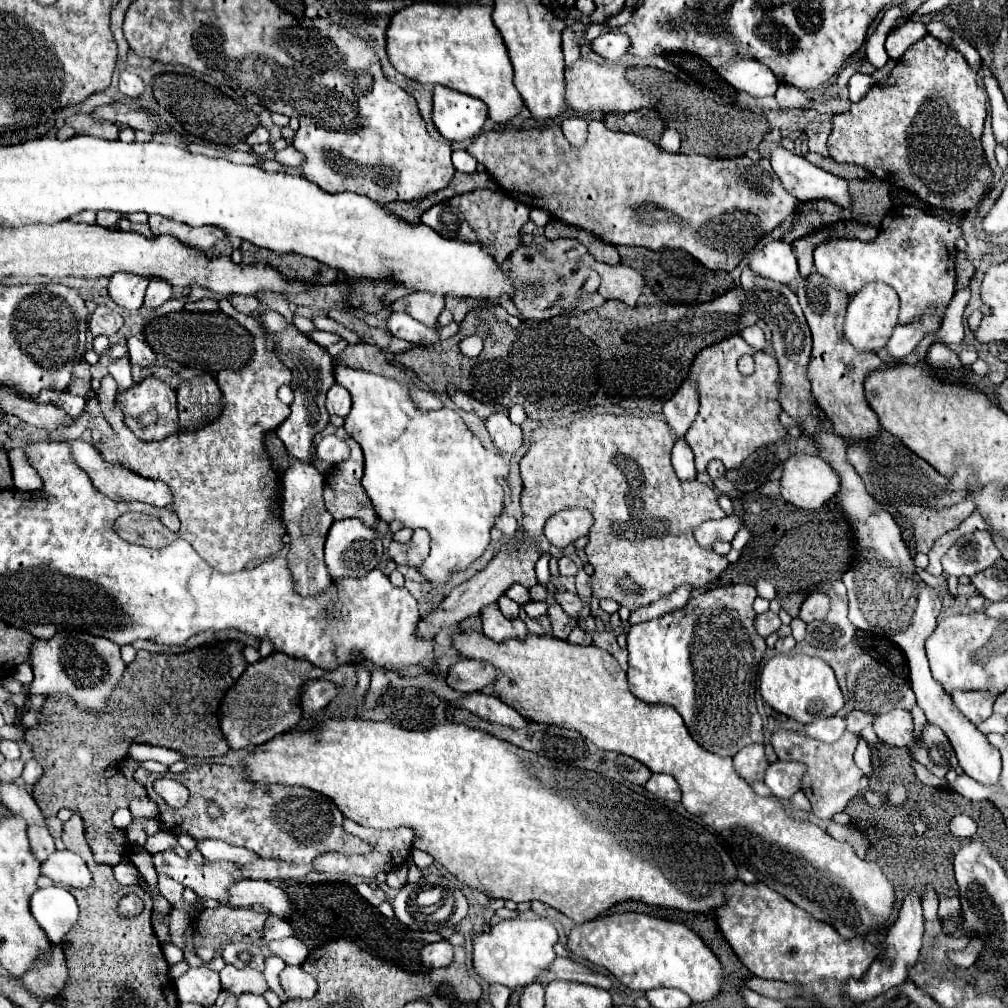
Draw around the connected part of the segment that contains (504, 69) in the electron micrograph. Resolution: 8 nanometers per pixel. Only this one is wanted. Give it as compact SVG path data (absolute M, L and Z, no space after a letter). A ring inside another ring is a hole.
M415 2L395 14L387 28L387 54L397 72L421 84L441 84L445 88L469 94L487 104L493 124L507 124L523 110L523 100L513 84L513 66L497 26L491 20L491 6L441 6L435 2Z

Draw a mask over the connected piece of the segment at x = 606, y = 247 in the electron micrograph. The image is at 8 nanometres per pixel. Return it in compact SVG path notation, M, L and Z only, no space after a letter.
M561 222L561 238L575 238L579 240L587 250L589 254L599 260L599 262L605 262L605 264L619 264L619 252L615 250L615 246L611 244L603 244L599 242L595 236L591 236L589 232L583 232L583 230L577 230L577 228L571 228L569 224L563 224Z

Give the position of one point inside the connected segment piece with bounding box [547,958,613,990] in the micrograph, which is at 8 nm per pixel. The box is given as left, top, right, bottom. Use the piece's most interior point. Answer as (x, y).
(564, 969)

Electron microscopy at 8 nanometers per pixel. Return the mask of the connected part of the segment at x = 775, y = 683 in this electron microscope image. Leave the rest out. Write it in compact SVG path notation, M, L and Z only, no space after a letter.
M805 654L773 656L763 666L763 672L759 678L759 692L773 710L801 724L809 724L811 720L821 718L821 716L835 716L845 704L843 694L837 686L833 668L827 662L813 658L813 656L805 656Z

